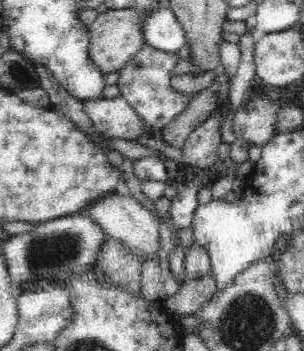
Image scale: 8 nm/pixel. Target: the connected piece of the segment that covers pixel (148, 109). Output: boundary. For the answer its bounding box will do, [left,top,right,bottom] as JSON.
[116,45,195,130]

